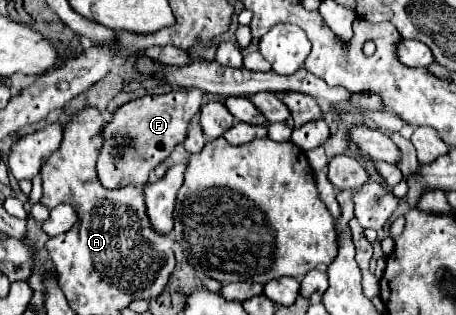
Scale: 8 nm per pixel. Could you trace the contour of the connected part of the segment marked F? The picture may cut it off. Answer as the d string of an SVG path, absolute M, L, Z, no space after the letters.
M177 89L163 95L147 95L117 109L113 121L105 127L105 143L97 161L97 179L105 189L127 185L145 187L149 173L165 161L177 143L185 141L189 119L201 109L203 91Z

